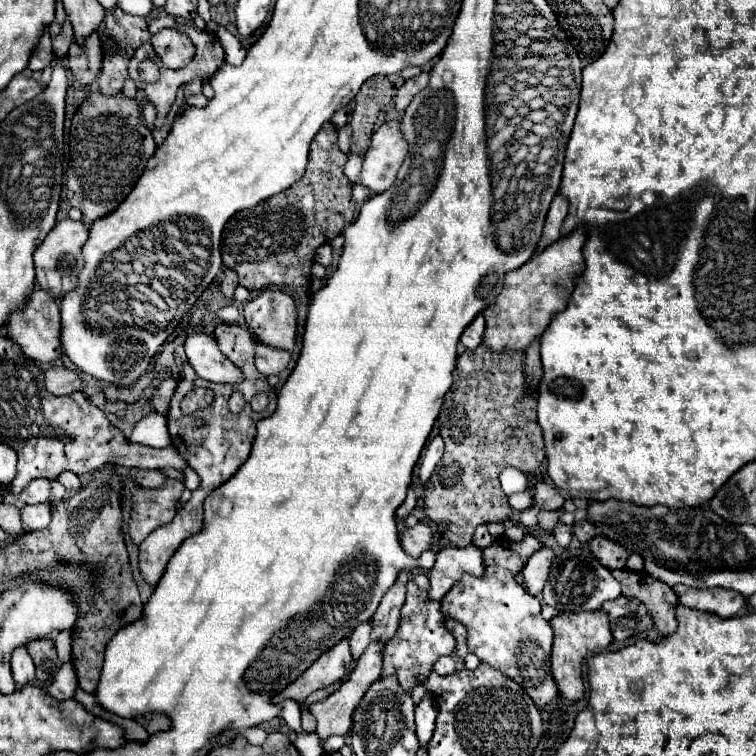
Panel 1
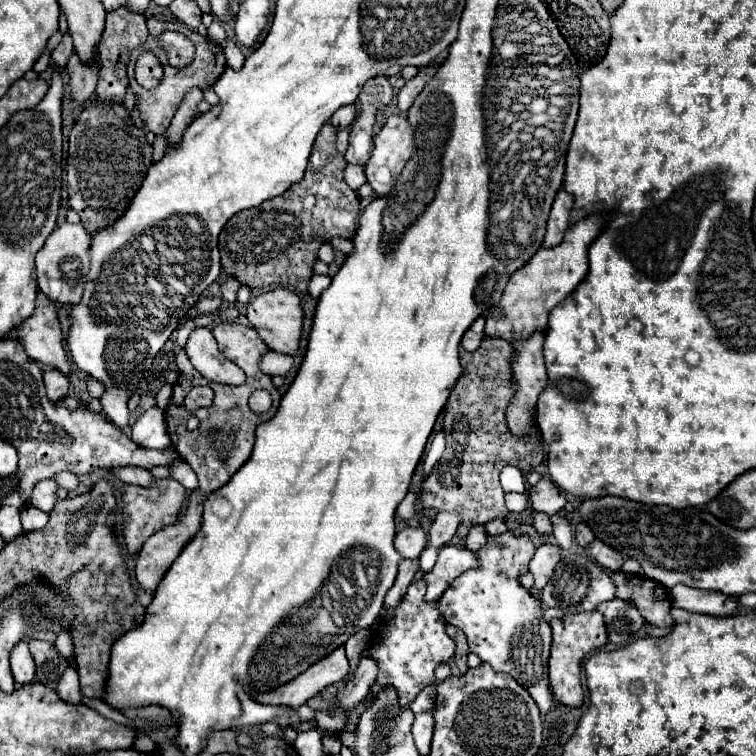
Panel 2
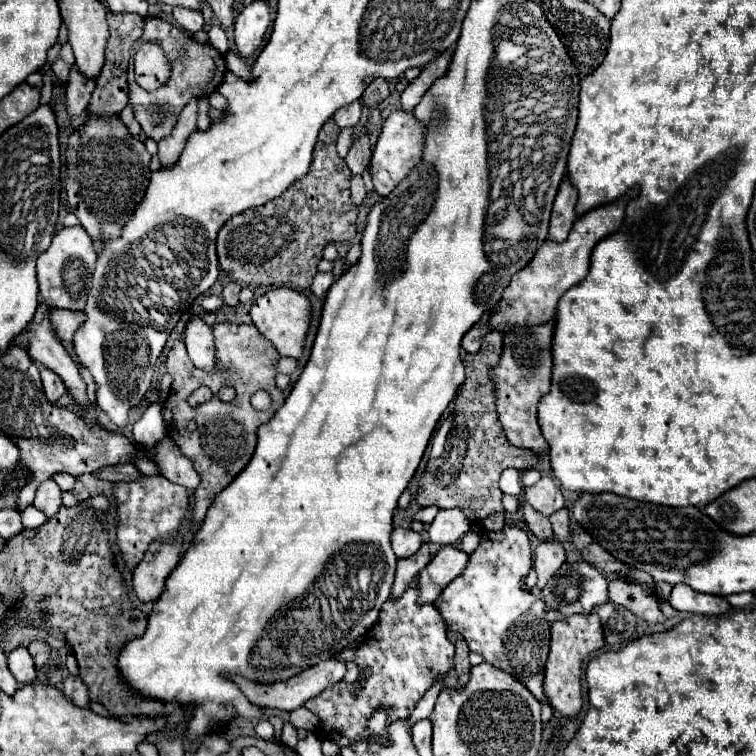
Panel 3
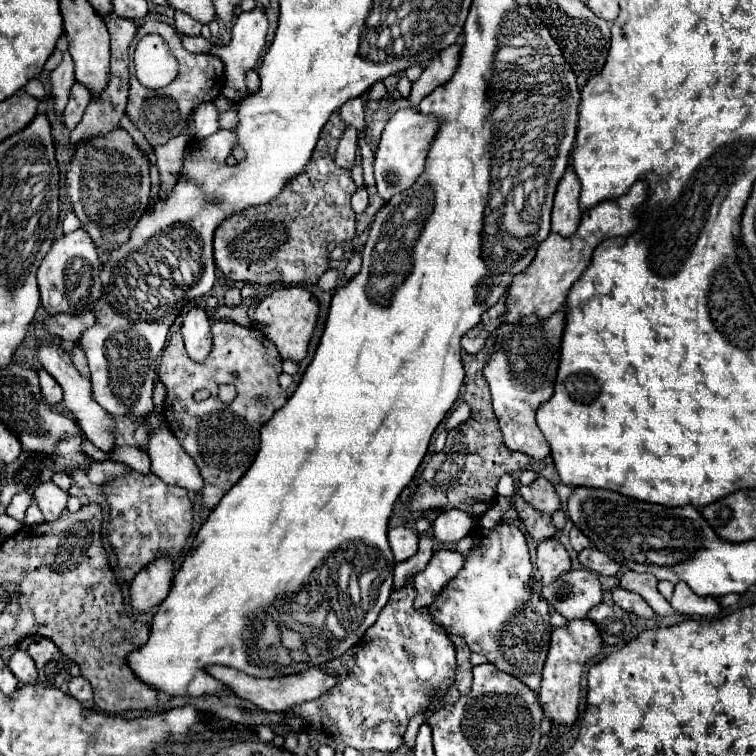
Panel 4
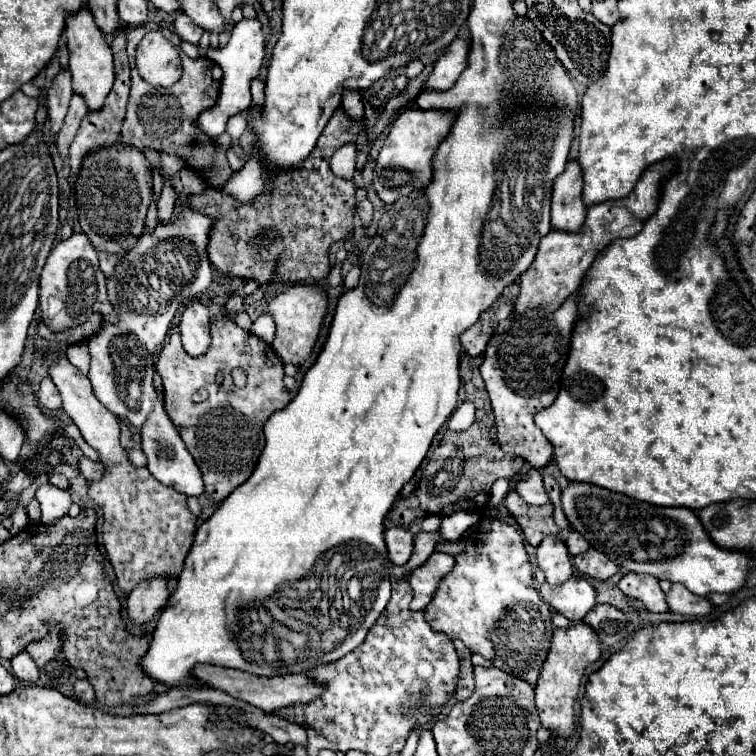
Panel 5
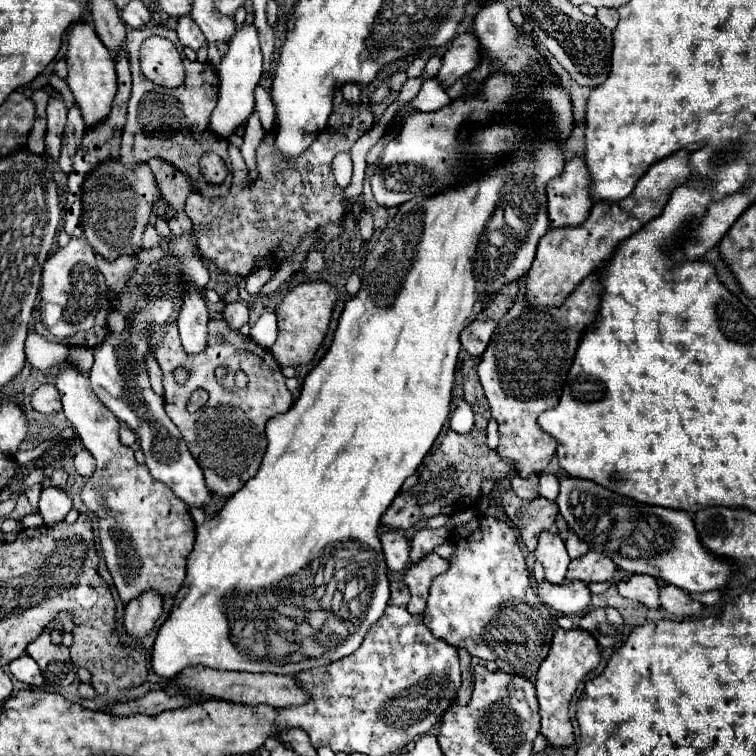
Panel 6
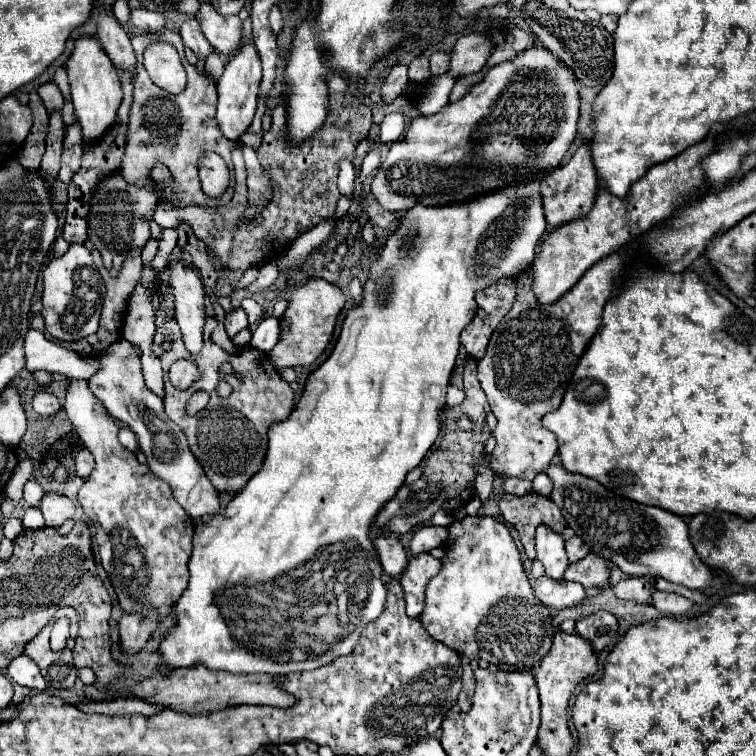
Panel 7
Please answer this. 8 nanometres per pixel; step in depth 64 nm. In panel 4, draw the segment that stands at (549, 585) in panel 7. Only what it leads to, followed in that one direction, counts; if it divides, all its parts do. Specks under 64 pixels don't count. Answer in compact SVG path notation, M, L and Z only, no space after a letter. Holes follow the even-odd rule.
M580 568L580 570L564 572L564 576L558 576L552 584L544 586L542 598L548 602L550 608L560 612L564 618L574 620L574 618L586 618L586 614L592 606L604 602L604 590L602 590L602 584L600 584L596 572L588 572L586 568Z

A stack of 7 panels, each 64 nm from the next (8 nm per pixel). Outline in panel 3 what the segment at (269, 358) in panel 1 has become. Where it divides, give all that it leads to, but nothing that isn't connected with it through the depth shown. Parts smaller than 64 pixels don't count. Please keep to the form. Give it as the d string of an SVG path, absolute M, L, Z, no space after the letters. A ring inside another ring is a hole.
M280 356L278 362L274 364L276 372L278 374L292 374L292 370L296 368L296 360L294 358L286 358L286 356Z

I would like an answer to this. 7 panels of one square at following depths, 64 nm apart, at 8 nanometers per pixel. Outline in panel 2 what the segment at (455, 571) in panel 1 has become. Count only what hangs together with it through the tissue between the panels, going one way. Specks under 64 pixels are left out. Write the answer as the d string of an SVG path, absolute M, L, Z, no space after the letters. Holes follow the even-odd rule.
M454 544L442 546L438 552L436 566L424 576L424 580L428 584L424 598L428 602L436 602L446 592L448 584L452 580L456 580L456 576L460 576L468 568L478 568L476 552L472 552L468 548L458 548Z

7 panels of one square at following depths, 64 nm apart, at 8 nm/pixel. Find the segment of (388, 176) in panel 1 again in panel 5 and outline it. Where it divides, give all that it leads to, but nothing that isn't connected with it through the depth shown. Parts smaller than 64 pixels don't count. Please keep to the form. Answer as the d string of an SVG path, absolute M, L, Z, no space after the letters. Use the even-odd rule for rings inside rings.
M420 108L402 110L394 118L374 166L374 188L382 202L392 204L392 200L396 200L398 196L408 196L412 190L424 188L430 182L430 158L438 148L440 140L448 134L452 122L454 116L450 112L426 112Z

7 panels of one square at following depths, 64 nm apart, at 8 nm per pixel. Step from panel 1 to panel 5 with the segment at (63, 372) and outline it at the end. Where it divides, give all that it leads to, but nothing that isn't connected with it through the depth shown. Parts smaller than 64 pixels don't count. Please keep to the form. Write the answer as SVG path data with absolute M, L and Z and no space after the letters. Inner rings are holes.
M44 378L44 380L40 382L38 400L40 400L40 408L58 410L58 408L62 406L62 400L60 400L60 392L58 392L56 384L54 384L50 378Z

